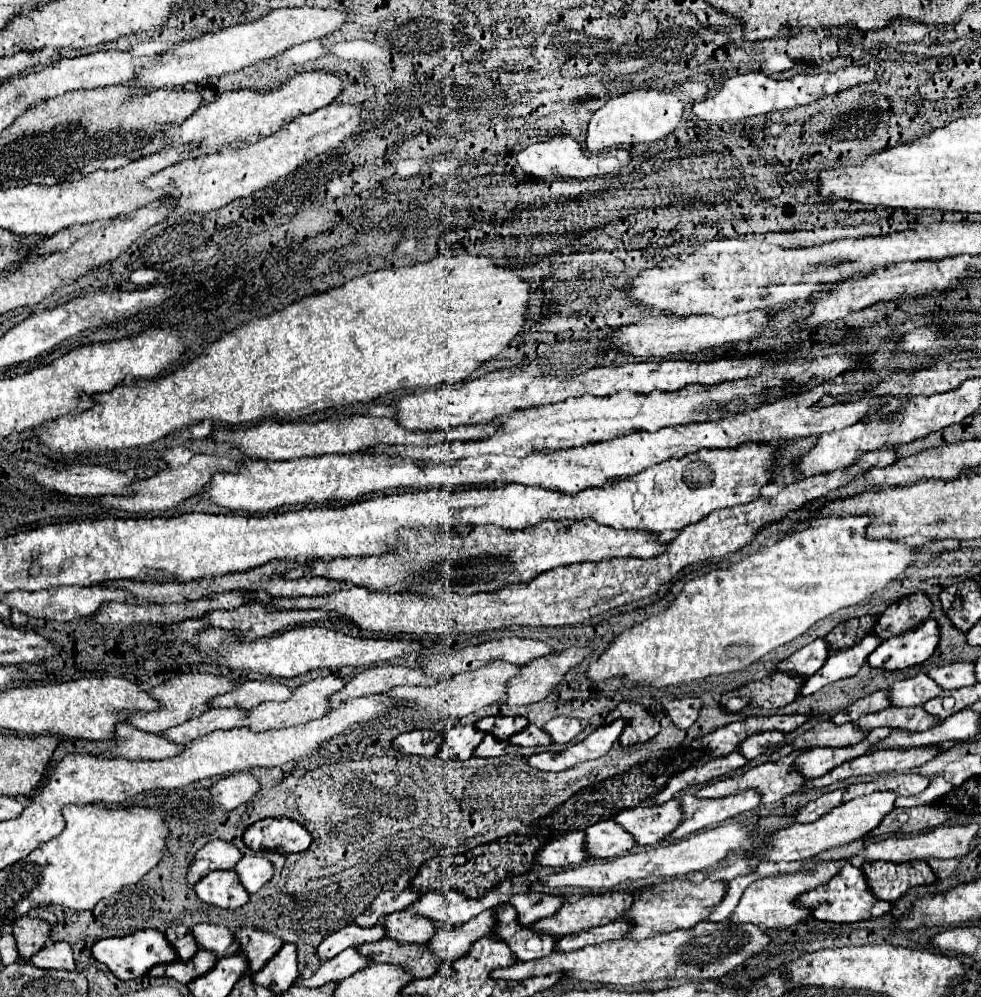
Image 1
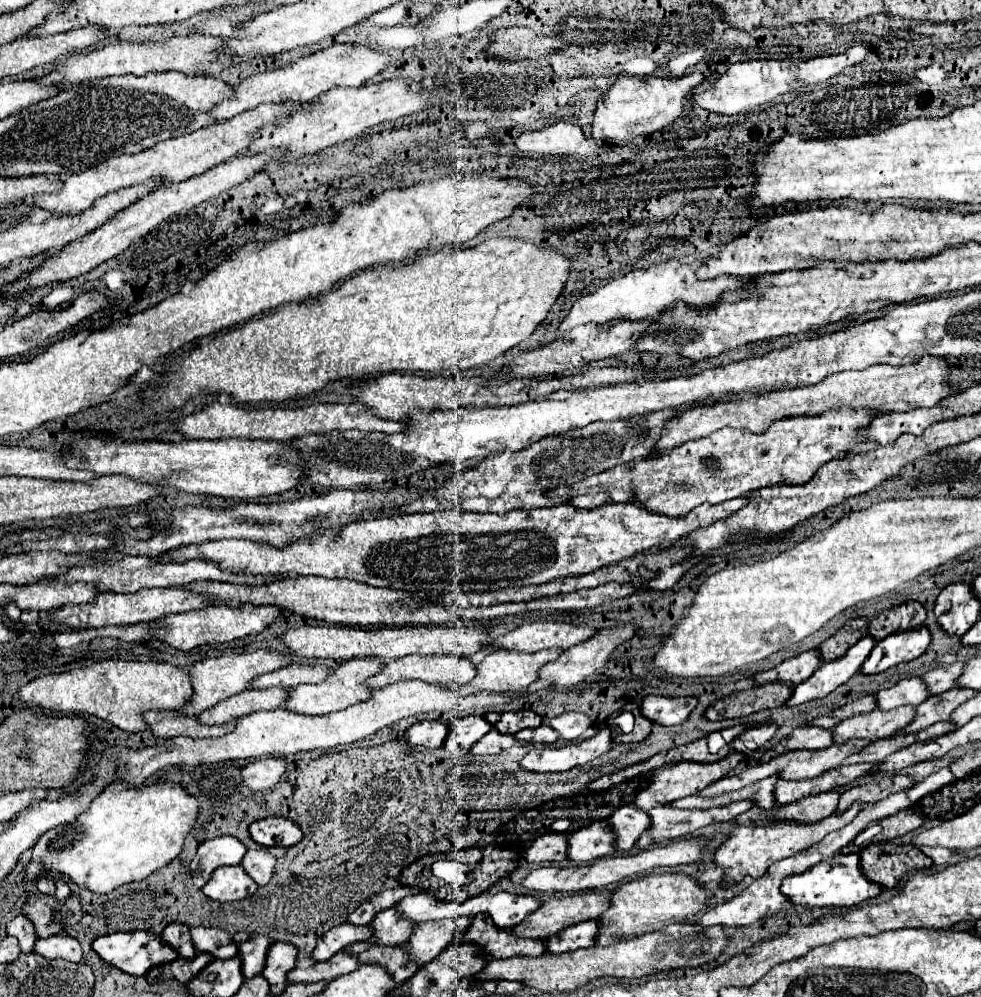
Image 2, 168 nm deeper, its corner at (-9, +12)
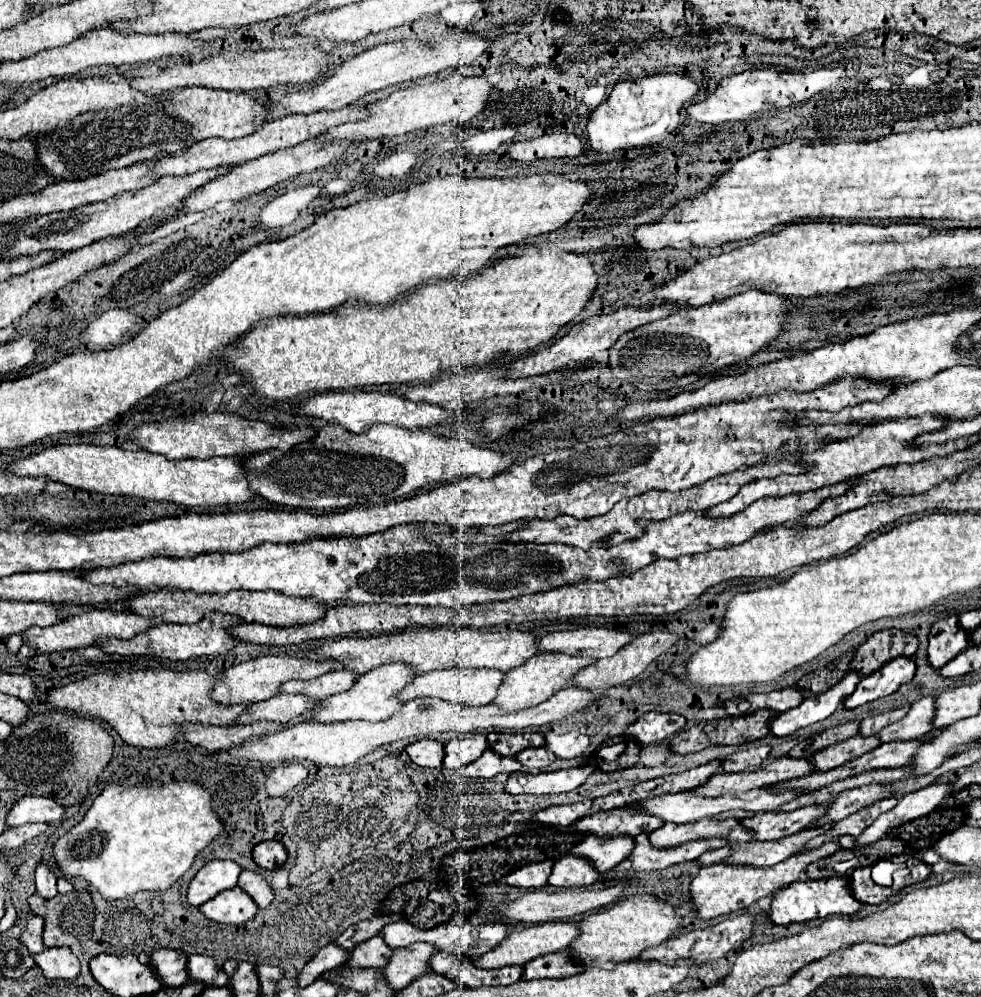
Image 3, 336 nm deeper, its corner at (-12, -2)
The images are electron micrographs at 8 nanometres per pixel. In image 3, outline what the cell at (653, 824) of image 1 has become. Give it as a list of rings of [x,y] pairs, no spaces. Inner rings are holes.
[[[587,836],[581,844],[573,848],[573,854],[587,856],[595,868],[605,874],[617,864],[621,864],[635,848],[635,838],[631,836]]]

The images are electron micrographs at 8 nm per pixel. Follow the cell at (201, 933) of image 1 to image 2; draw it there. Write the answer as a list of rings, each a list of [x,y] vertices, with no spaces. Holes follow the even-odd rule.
[[[192,928],[192,942],[198,952],[212,954],[214,958],[220,960],[230,960],[238,954],[236,944],[228,936],[228,932],[218,930],[218,928]]]

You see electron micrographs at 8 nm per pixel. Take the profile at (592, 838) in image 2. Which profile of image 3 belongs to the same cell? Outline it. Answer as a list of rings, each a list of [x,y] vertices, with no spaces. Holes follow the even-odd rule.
[[[565,856],[555,862],[553,872],[549,876],[549,884],[557,888],[571,888],[571,886],[589,886],[599,880],[599,872],[595,866],[583,856]]]

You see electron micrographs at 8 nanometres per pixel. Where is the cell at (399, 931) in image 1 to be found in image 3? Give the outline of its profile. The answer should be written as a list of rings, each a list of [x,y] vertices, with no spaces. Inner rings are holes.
[[[379,934],[375,938],[365,940],[363,944],[355,946],[347,966],[351,966],[351,968],[377,968],[377,970],[383,970],[389,964],[391,954],[393,954],[391,946],[387,946],[383,936]]]

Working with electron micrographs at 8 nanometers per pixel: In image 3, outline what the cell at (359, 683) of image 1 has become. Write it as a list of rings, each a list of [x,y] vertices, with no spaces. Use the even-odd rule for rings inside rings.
[[[447,668],[447,670],[433,670],[427,674],[415,676],[401,692],[399,700],[415,700],[421,696],[435,696],[453,704],[463,704],[463,706],[483,706],[489,704],[495,698],[495,692],[503,680],[503,672],[495,670],[465,670],[465,668]]]

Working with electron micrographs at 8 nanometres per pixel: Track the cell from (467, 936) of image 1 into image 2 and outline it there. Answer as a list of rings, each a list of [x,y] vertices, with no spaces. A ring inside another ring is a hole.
[[[458,918],[458,920],[436,920],[436,922],[422,922],[414,926],[410,940],[404,944],[410,960],[418,966],[432,962],[444,948],[448,948],[454,936],[470,926],[472,918]]]

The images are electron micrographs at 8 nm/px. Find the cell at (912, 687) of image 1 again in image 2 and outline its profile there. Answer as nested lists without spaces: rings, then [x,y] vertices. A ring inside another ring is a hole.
[[[906,678],[888,690],[880,690],[876,694],[876,706],[880,710],[894,710],[906,704],[918,706],[926,698],[928,698],[928,690],[922,678]]]

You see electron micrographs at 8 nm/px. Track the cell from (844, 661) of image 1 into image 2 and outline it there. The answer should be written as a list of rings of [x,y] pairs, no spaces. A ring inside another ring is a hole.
[[[866,636],[860,642],[856,642],[842,658],[834,662],[822,662],[820,670],[816,670],[808,680],[792,688],[792,696],[786,700],[786,706],[798,706],[816,698],[824,698],[840,684],[848,682],[860,670],[874,644],[876,642],[870,636]]]

